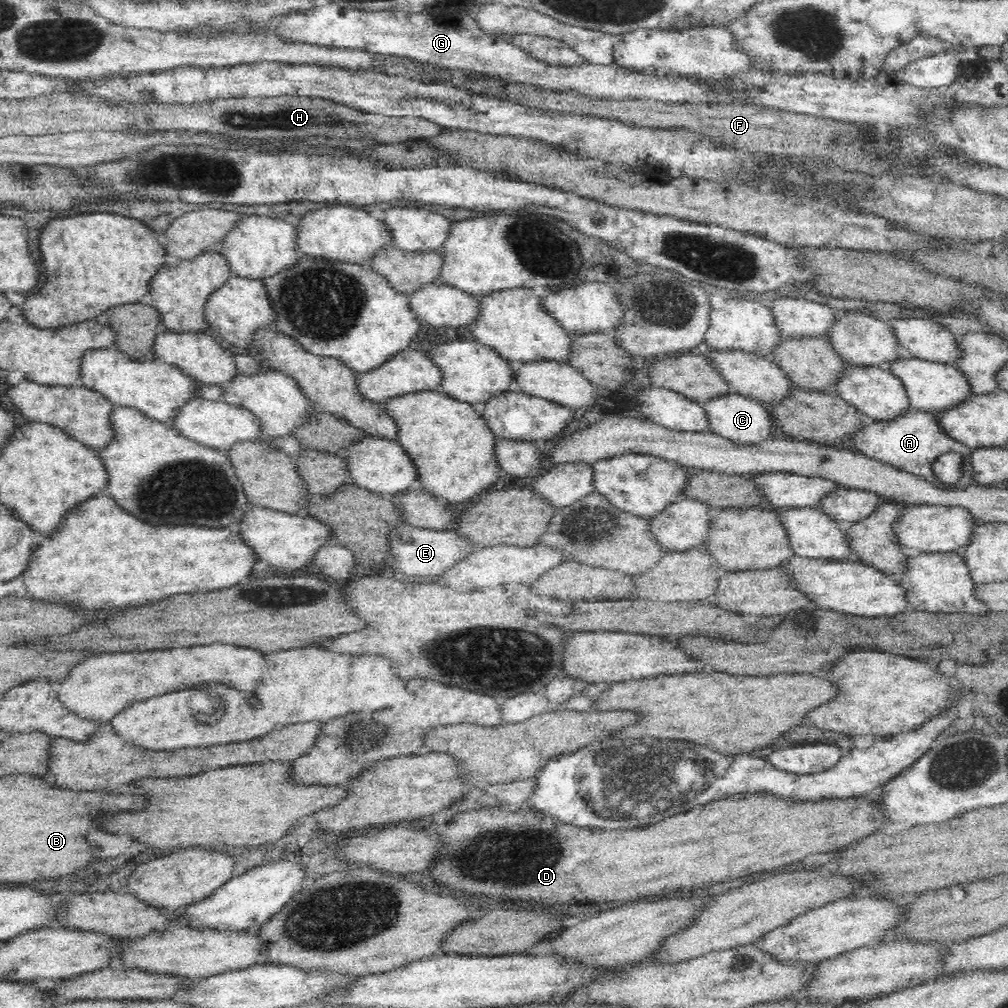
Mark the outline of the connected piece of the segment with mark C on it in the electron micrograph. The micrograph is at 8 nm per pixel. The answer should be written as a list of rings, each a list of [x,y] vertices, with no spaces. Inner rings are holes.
[[[728,392],[708,400],[703,406],[708,422],[708,430],[715,435],[722,436],[723,439],[740,444],[758,444],[758,442],[772,438],[772,422],[767,406],[763,402]]]

